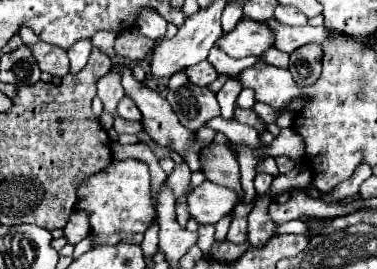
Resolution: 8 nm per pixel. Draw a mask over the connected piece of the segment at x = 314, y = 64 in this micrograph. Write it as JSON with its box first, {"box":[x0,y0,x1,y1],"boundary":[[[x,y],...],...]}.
{"box":[289,45,323,87],"boundary":[[[307,45],[307,47],[299,47],[299,51],[291,53],[291,63],[289,63],[289,71],[293,73],[293,79],[297,85],[301,87],[309,87],[313,85],[319,75],[321,75],[321,57],[323,51],[319,45]]]}

